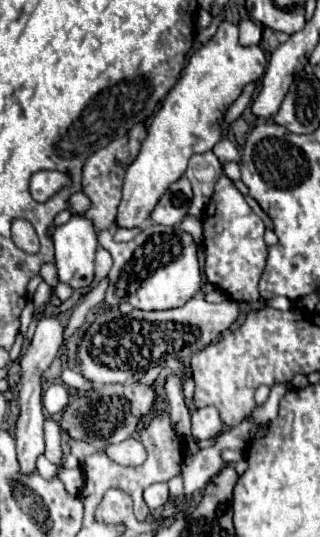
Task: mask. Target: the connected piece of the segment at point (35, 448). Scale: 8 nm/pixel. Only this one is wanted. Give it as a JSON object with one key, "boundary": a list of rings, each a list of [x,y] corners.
{"boundary":[[[42,317],[36,325],[36,333],[26,345],[24,353],[20,355],[20,383],[18,383],[18,421],[16,421],[16,451],[18,451],[18,463],[22,475],[32,475],[36,471],[36,459],[44,453],[44,411],[42,411],[42,373],[50,367],[54,357],[58,355],[58,349],[62,345],[62,331],[58,317]]]}

